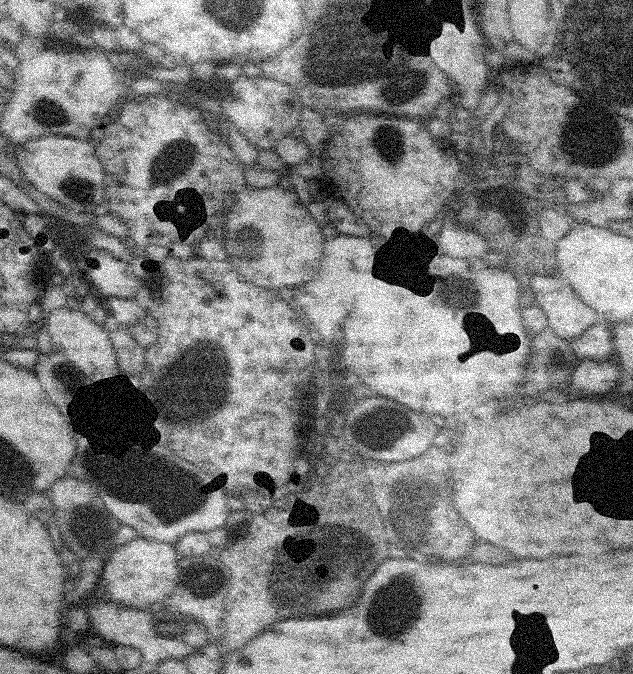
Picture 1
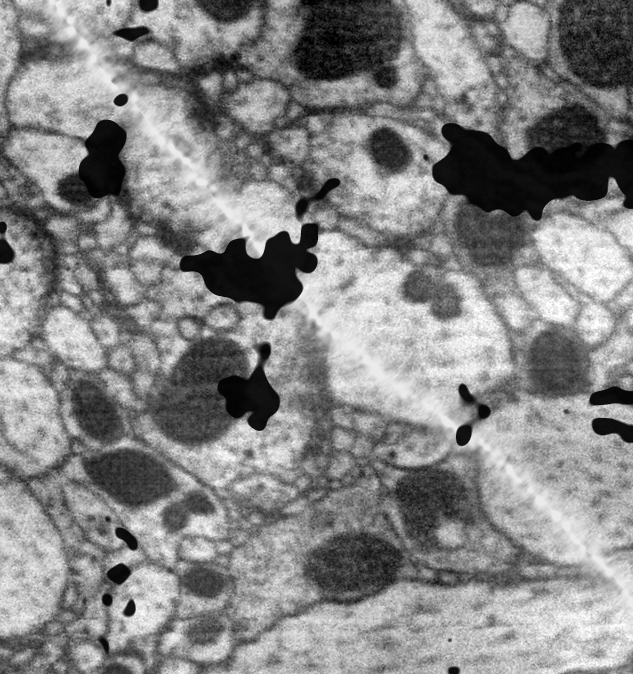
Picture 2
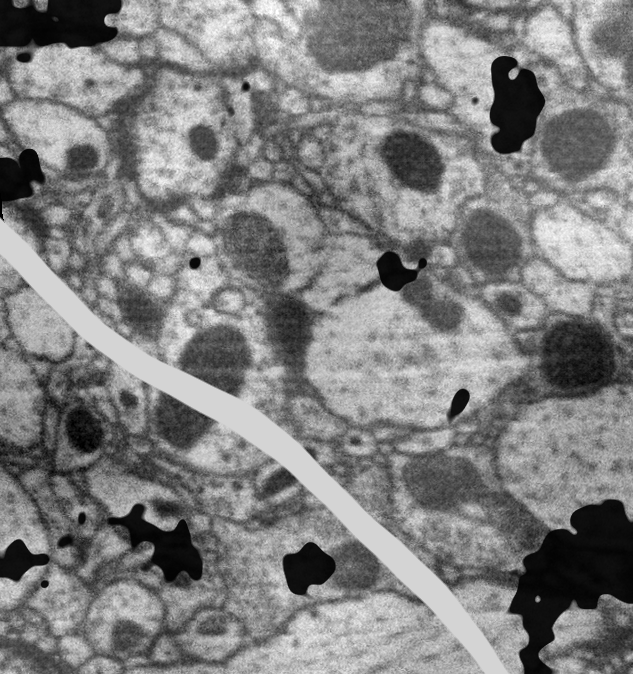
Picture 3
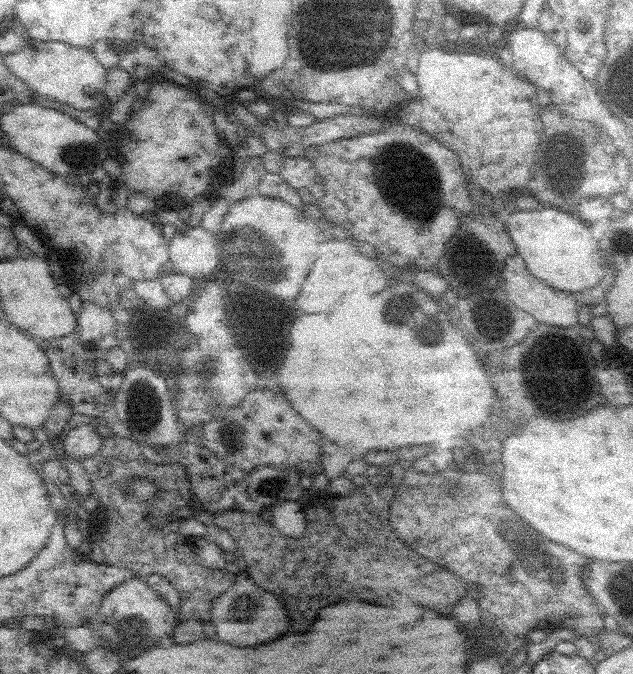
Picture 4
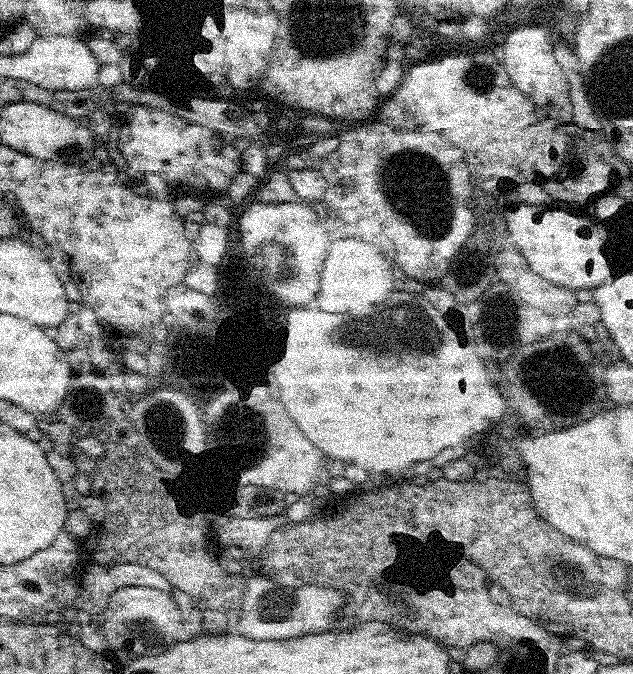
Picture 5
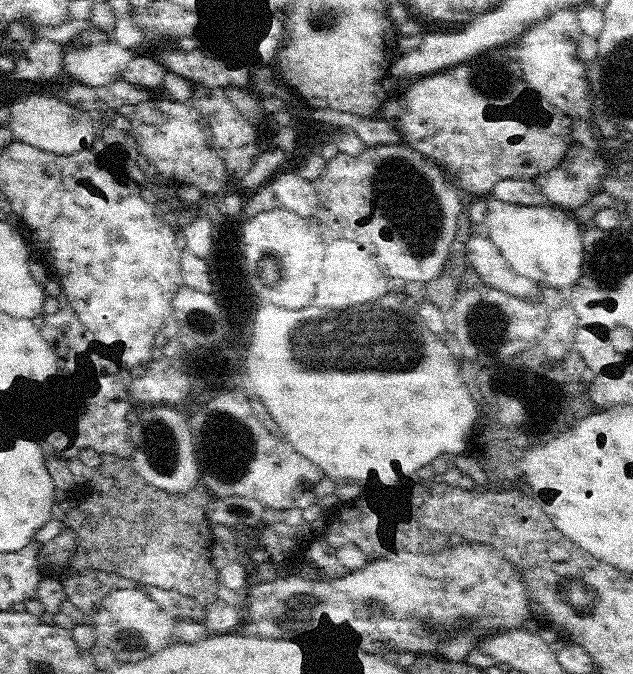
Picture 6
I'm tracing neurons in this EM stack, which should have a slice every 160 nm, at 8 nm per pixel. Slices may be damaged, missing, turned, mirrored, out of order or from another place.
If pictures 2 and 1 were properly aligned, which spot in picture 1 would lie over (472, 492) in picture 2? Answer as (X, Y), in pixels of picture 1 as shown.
(464, 485)

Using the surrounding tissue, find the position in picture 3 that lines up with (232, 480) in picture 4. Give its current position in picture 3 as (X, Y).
(222, 492)

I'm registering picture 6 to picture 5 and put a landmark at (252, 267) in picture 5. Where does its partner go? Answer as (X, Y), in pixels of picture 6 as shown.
(240, 268)

